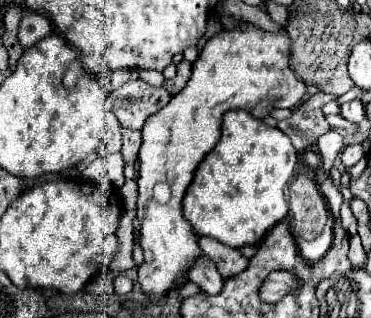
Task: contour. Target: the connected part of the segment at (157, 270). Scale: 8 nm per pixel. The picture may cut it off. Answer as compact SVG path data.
M239 22L233 30L223 30L207 40L203 50L199 52L199 58L193 62L191 78L187 86L175 94L167 106L163 106L155 116L149 116L143 124L143 144L139 150L139 200L137 200L137 218L141 220L139 230L139 244L145 254L145 262L139 266L139 282L143 292L151 296L159 296L163 292L169 292L177 286L177 280L185 280L185 270L189 268L189 262L193 258L201 256L201 250L197 246L197 236L191 228L191 224L183 218L181 200L185 196L187 186L191 184L193 172L197 170L199 162L213 150L213 146L219 142L219 130L221 130L221 118L229 110L247 110L257 118L269 116L275 108L295 108L303 94L307 94L307 86L295 76L295 72L289 68L289 46L291 38L285 28L279 32L267 32L261 30L249 22Z

